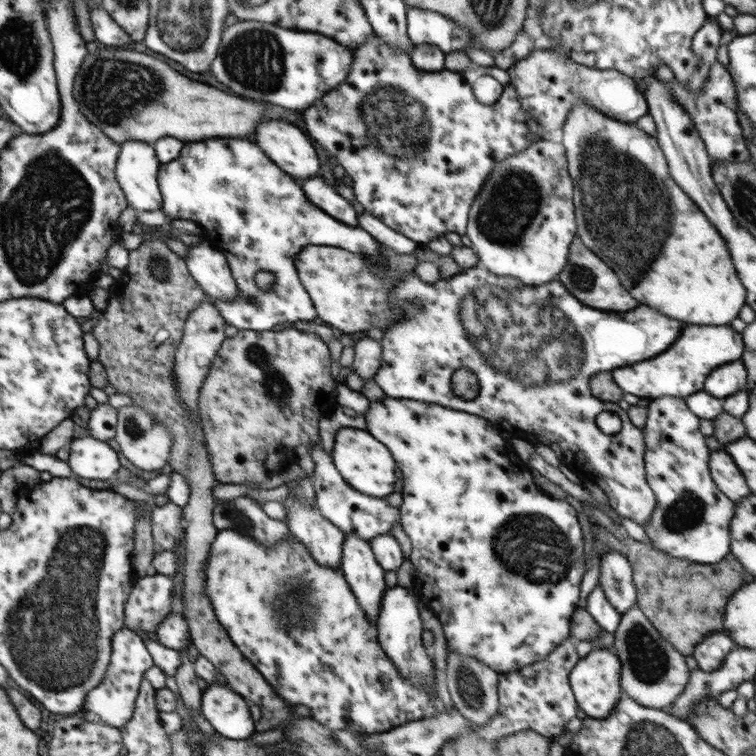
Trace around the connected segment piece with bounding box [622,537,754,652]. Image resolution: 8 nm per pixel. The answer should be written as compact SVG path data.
M626 537L622 542L626 546L625 556L633 568L633 579L637 590L636 606L644 612L646 618L656 627L662 638L670 642L676 650L688 646L694 652L694 646L690 646L692 642L698 644L711 633L724 633L724 616L730 596L744 584L754 582L754 576L750 576L750 571L747 571L746 567L733 554L730 554L730 571L728 573L726 572L728 570L726 560L714 564L692 563L662 554L662 551L658 551L652 543L639 542L632 537Z

